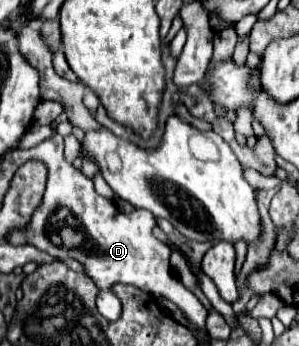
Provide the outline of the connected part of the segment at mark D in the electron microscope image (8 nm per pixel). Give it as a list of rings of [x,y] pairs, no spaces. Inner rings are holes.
[[[54,156],[52,160],[56,160],[58,166],[48,168],[44,200],[32,214],[28,230],[20,236],[20,242],[28,242],[58,260],[72,258],[82,262],[82,266],[86,266],[86,276],[90,276],[100,288],[96,308],[102,316],[106,316],[106,320],[118,320],[122,311],[119,298],[110,290],[112,284],[126,282],[126,274],[144,274],[146,292],[156,290],[154,276],[158,276],[158,294],[178,304],[194,326],[204,328],[208,310],[188,288],[172,278],[170,246],[154,236],[154,216],[146,210],[134,210],[130,214],[120,212],[112,200],[96,194],[92,180],[84,176],[82,170],[74,168],[60,156]]]

